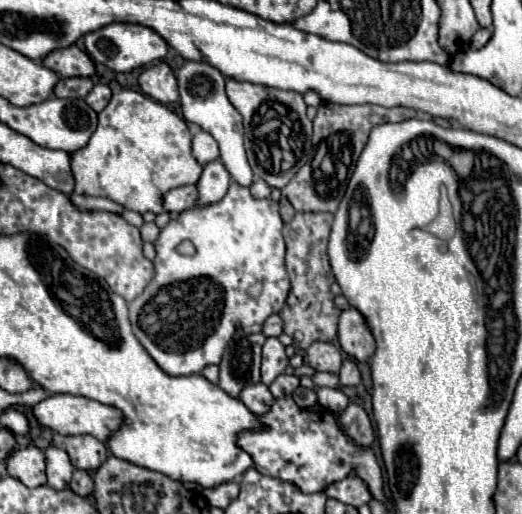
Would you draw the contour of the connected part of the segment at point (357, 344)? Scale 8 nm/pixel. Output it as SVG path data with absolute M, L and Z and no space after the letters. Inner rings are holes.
M348 308L340 314L338 320L338 342L342 350L356 358L358 362L368 362L368 358L376 350L376 342L366 328L362 314L356 308Z

